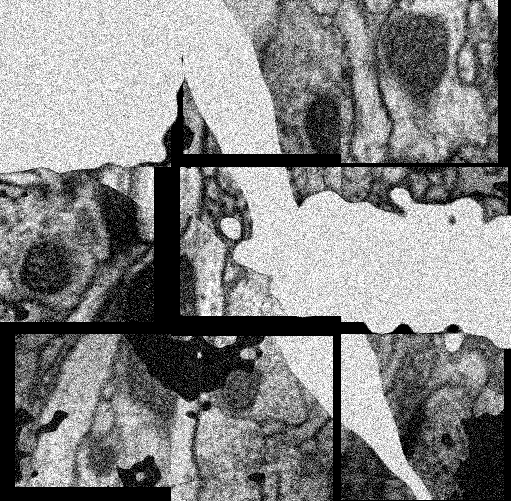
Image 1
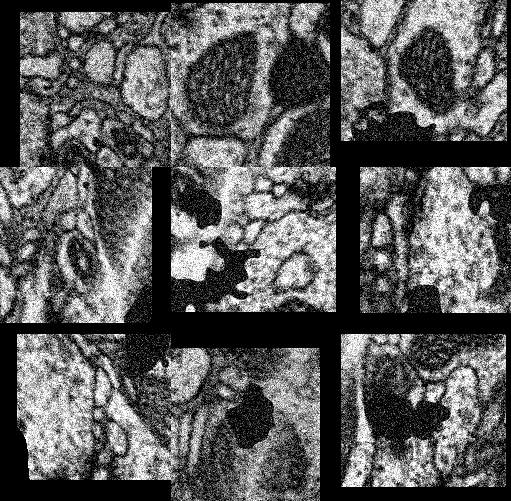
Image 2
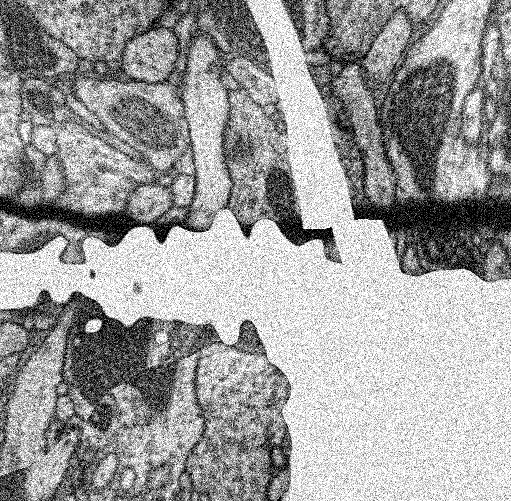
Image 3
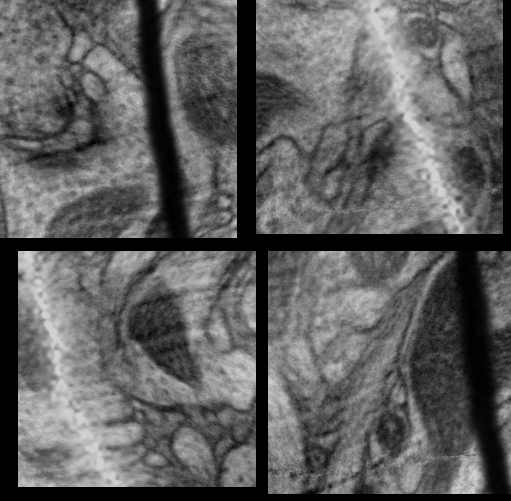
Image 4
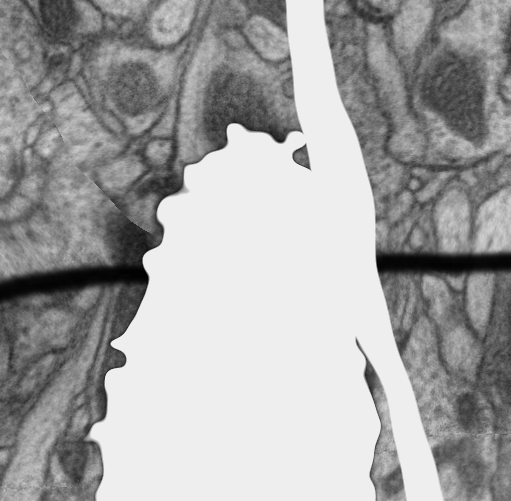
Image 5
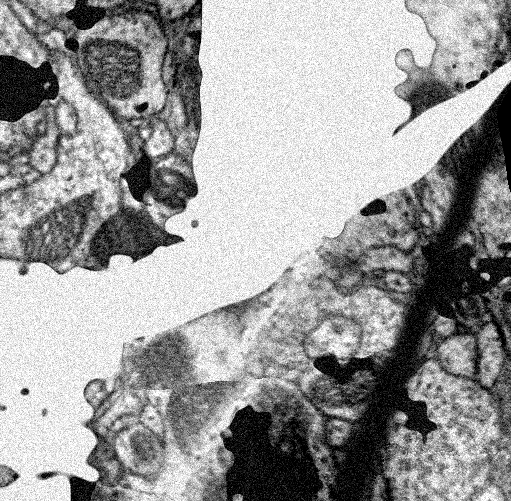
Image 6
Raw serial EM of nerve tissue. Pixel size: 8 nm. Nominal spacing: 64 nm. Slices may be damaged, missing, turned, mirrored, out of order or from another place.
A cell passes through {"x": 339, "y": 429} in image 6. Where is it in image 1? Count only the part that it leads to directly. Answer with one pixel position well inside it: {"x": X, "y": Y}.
{"x": 272, "y": 427}

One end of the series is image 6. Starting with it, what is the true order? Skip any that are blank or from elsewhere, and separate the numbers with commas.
6, 2, 4, 5, 3, 1

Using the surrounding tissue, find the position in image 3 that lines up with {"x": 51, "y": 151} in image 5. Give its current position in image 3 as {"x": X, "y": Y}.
{"x": 54, "y": 148}

